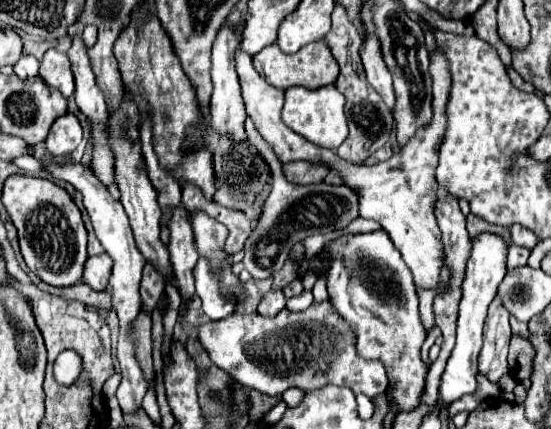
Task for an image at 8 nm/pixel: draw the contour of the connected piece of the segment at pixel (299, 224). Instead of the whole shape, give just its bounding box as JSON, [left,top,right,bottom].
[243,119,359,279]

